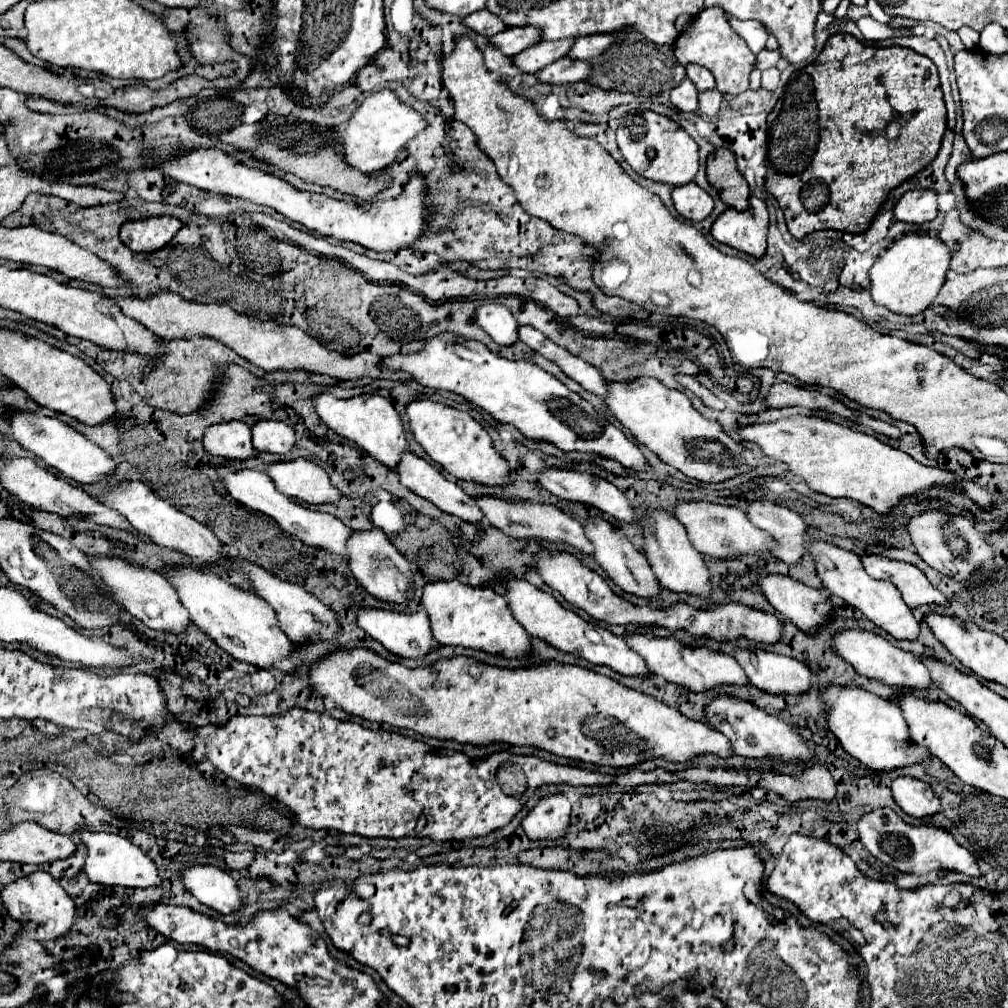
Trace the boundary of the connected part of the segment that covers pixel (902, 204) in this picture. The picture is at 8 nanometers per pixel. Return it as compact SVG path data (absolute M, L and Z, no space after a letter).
M930 189L908 191L894 205L894 217L904 223L928 223L938 215L938 195Z

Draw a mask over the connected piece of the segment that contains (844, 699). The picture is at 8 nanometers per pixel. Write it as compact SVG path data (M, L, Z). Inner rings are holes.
M826 687L822 699L828 705L828 727L838 737L840 745L862 765L872 771L894 771L900 767L926 763L932 759L928 749L916 749L908 735L908 723L904 723L902 709L896 703L884 701L862 687Z

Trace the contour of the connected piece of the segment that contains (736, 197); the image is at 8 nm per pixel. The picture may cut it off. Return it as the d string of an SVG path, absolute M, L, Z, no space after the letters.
M716 149L706 161L708 183L720 193L720 199L738 211L748 209L750 189L736 167L736 157L730 149Z

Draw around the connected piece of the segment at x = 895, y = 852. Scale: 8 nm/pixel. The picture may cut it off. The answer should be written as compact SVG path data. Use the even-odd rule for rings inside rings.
M874 809L870 815L864 815L858 821L858 833L862 845L884 865L894 867L900 873L916 873L924 875L930 871L956 871L966 873L970 877L982 877L976 859L964 847L960 847L954 837L938 827L920 825L912 827L904 823L892 809Z

